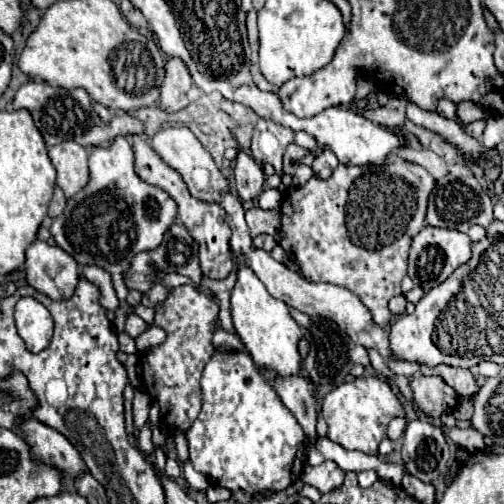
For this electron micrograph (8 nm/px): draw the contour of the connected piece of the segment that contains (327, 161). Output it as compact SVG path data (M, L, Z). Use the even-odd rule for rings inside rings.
M328 148L322 150L322 152L314 158L314 162L312 162L314 174L316 174L318 178L322 178L322 180L330 178L336 166L338 166L338 158L336 158L336 154L334 154L332 150L328 150Z

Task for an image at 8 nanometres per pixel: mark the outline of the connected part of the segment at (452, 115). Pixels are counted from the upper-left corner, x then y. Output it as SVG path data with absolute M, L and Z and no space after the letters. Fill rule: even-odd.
M440 100L438 102L438 114L444 116L444 118L450 118L450 120L458 120L458 116L456 116L456 104L448 102L448 100Z

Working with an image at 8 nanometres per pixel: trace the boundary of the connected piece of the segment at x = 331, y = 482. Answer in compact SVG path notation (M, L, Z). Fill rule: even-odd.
M324 462L320 466L304 466L304 474L300 476L304 484L310 484L320 490L320 494L326 494L340 486L344 480L344 472L336 466L336 462Z

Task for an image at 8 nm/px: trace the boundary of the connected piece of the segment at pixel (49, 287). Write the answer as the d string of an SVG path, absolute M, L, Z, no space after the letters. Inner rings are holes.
M36 240L26 250L26 280L52 300L68 300L80 282L80 264L60 246Z

